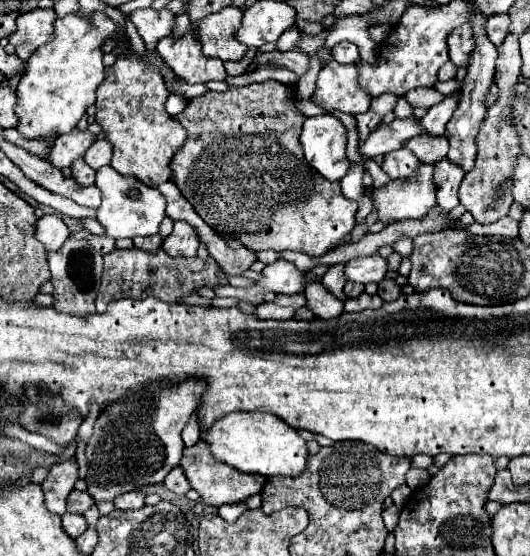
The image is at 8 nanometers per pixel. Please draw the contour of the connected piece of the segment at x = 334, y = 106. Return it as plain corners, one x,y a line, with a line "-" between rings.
331,60
321,68
317,76
317,86
311,102
315,102
325,112
339,110
357,116
369,110
371,98
357,86
355,64
345,66

